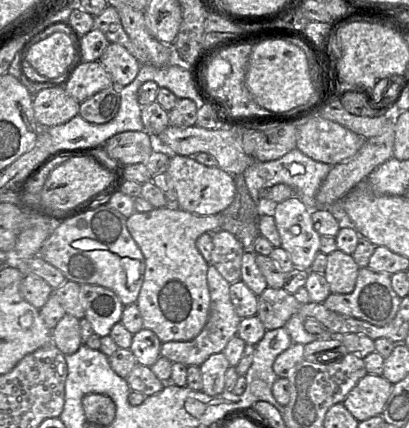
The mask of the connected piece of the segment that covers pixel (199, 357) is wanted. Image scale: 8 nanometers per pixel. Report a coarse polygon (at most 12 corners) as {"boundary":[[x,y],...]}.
{"boundary":[[213,264],[207,283],[210,308],[190,341],[161,344],[160,356],[198,366],[223,352],[237,336],[241,318],[230,283]]}

